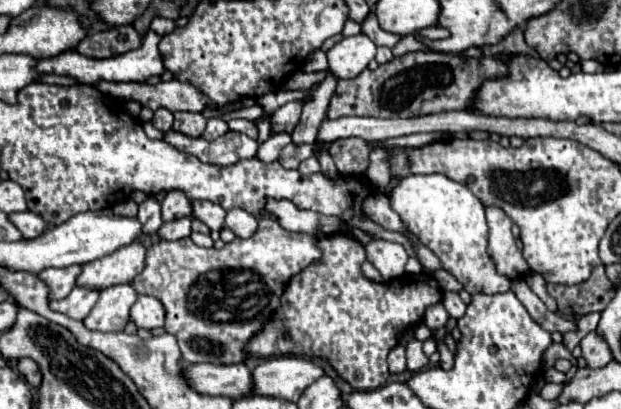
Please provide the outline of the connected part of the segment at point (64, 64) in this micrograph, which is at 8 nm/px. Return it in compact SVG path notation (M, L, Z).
M152 30L144 36L142 46L134 48L126 54L118 54L112 58L88 58L84 54L80 54L78 50L66 50L54 58L42 58L36 62L34 70L40 74L60 74L60 76L68 76L74 78L76 82L82 84L98 84L100 80L108 80L108 82L146 82L150 76L160 76L164 72L162 66L162 56L158 54L158 34L154 34Z

